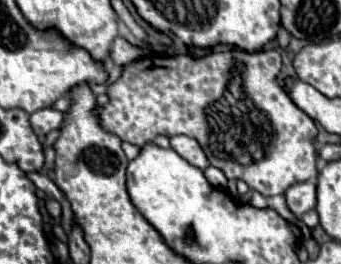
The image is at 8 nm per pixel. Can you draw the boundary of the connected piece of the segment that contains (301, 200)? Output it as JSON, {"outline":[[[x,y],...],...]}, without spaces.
{"outline":[[[311,181],[295,183],[285,191],[287,203],[295,215],[303,215],[305,211],[313,209],[317,205],[317,187]]]}

